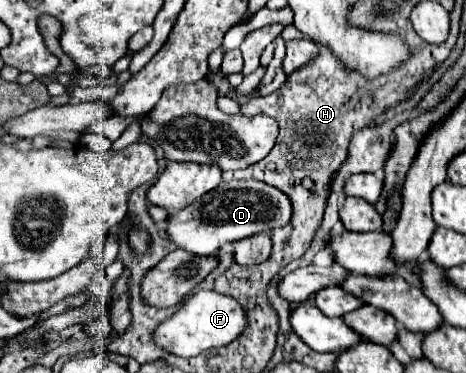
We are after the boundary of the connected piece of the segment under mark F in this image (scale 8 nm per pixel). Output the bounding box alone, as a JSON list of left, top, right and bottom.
[154,291,246,357]

